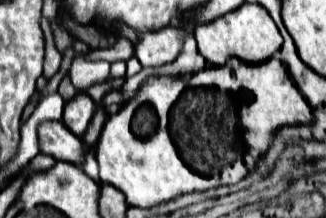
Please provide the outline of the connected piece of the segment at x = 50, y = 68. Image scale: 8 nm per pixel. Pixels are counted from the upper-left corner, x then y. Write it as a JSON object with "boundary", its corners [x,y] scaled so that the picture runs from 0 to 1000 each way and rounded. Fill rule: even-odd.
{"boundary":[[[129,92],[126,128],[138,174],[135,349],[141,349],[141,358],[160,358],[160,349],[178,330],[178,312],[184,312],[190,248],[172,229],[172,202],[166,197],[153,96]]]}

